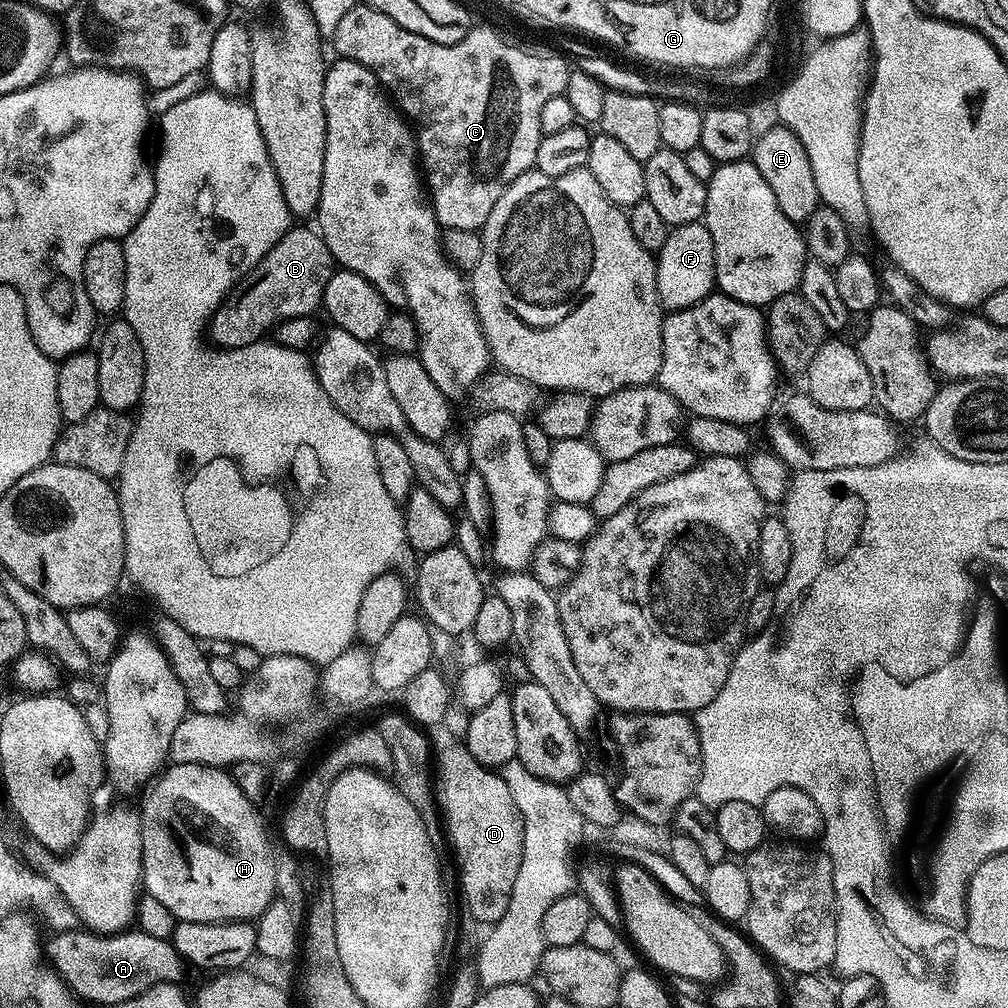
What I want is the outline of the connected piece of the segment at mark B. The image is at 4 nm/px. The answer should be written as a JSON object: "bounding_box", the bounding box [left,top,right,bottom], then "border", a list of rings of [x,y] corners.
{"bounding_box":[206,226,334,349],"border":[[[299,226],[289,228],[288,233],[262,258],[262,262],[258,262],[258,266],[249,270],[232,287],[228,297],[222,301],[216,313],[208,321],[206,329],[207,339],[212,339],[213,342],[211,341],[211,343],[217,349],[250,346],[263,337],[260,335],[267,328],[268,331],[275,329],[276,325],[290,318],[312,316],[315,313],[315,308],[319,309],[321,307],[326,282],[330,282],[334,271],[334,261],[326,242],[320,237],[319,231],[309,228],[299,228]]]}

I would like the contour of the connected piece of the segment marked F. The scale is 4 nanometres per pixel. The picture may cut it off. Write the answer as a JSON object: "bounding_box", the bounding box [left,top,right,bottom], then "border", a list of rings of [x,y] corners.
{"bounding_box":[655,222,716,309],"border":[[[702,222],[672,228],[655,261],[656,285],[665,309],[689,308],[713,295],[716,288],[714,238],[710,238],[710,230]]]}

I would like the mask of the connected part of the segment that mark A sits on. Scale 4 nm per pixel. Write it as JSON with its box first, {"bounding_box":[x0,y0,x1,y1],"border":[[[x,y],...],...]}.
{"bounding_box":[46,930,186,1006],"border":[[[60,930],[57,936],[46,944],[46,960],[56,967],[55,975],[73,997],[81,996],[92,1004],[115,1006],[135,996],[141,996],[156,984],[176,984],[179,976],[186,971],[186,965],[174,950],[171,940],[150,938],[150,934],[139,930],[121,930],[111,934],[101,934],[91,930]]]}

